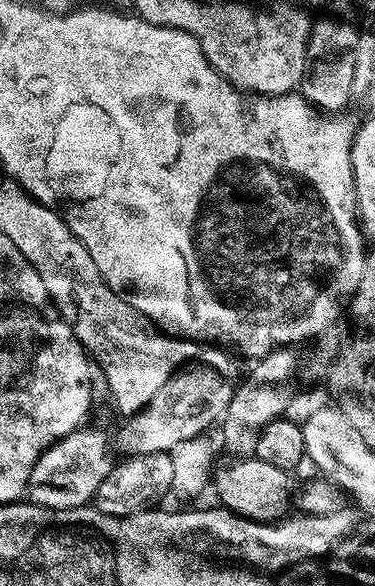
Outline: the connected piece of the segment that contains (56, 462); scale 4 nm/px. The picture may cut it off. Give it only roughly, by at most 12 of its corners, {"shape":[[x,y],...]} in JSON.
{"shape":[[83,425],[41,454],[29,502],[87,506],[116,459],[109,434]]}

